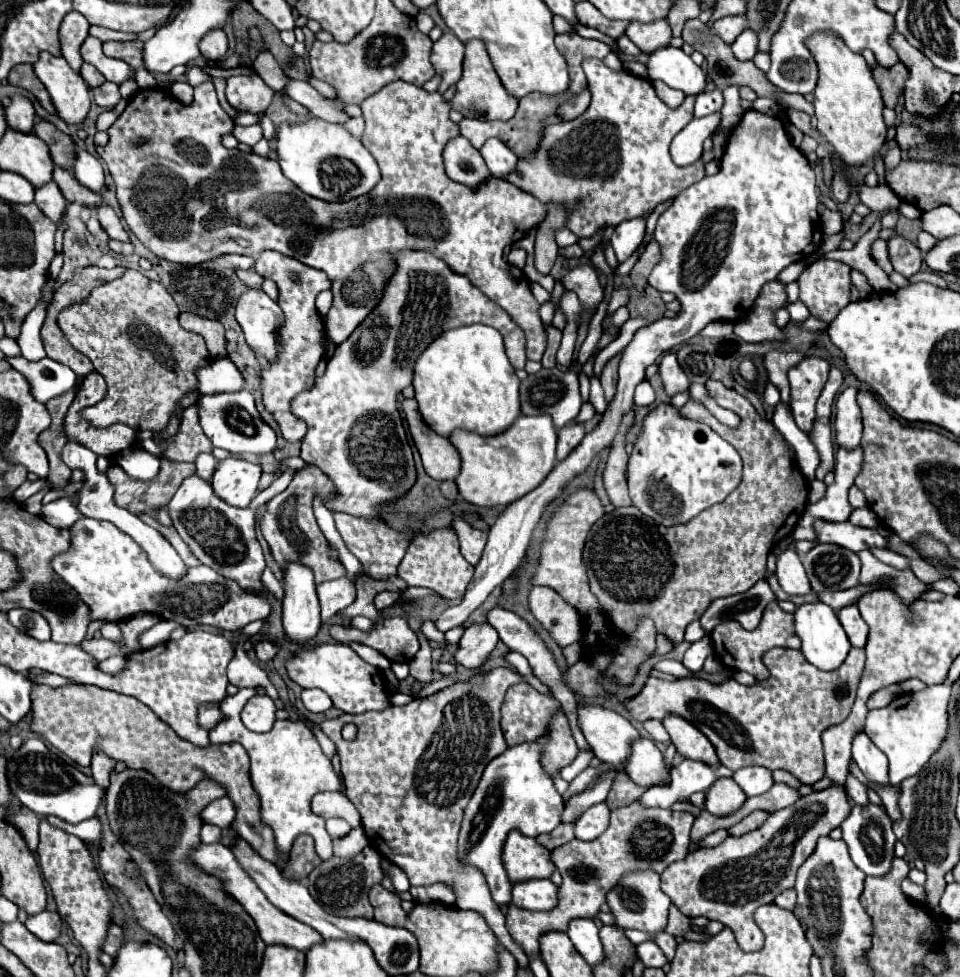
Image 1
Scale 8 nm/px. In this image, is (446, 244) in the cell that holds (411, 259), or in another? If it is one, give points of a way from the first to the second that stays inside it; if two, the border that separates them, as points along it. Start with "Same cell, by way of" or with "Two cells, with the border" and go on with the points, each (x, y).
Two cells, with the border (384, 288), (388, 277), (395, 273), (395, 254), (404, 249), (424, 250), (428, 253), (433, 253), (437, 258), (446, 262), (453, 272), (468, 278)

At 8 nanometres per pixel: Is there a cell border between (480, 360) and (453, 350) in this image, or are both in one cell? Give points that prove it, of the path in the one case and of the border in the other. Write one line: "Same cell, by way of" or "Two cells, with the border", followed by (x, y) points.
Same cell, by way of (466, 352)

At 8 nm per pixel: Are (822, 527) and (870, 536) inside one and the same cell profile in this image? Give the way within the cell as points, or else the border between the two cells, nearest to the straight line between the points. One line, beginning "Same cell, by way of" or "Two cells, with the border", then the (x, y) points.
Same cell, by way of (846, 536)

